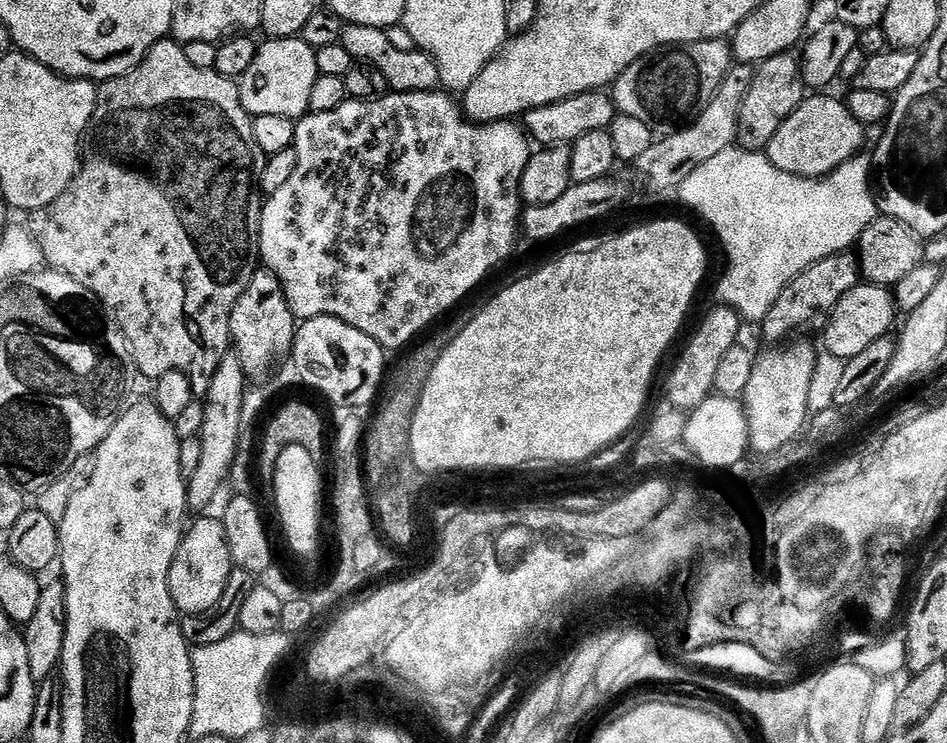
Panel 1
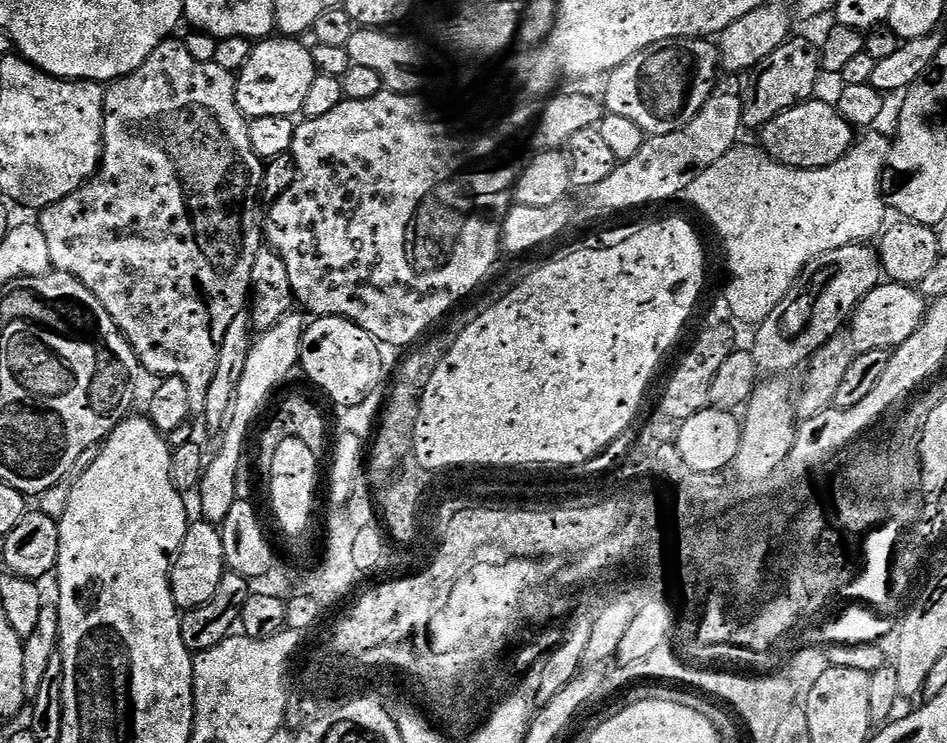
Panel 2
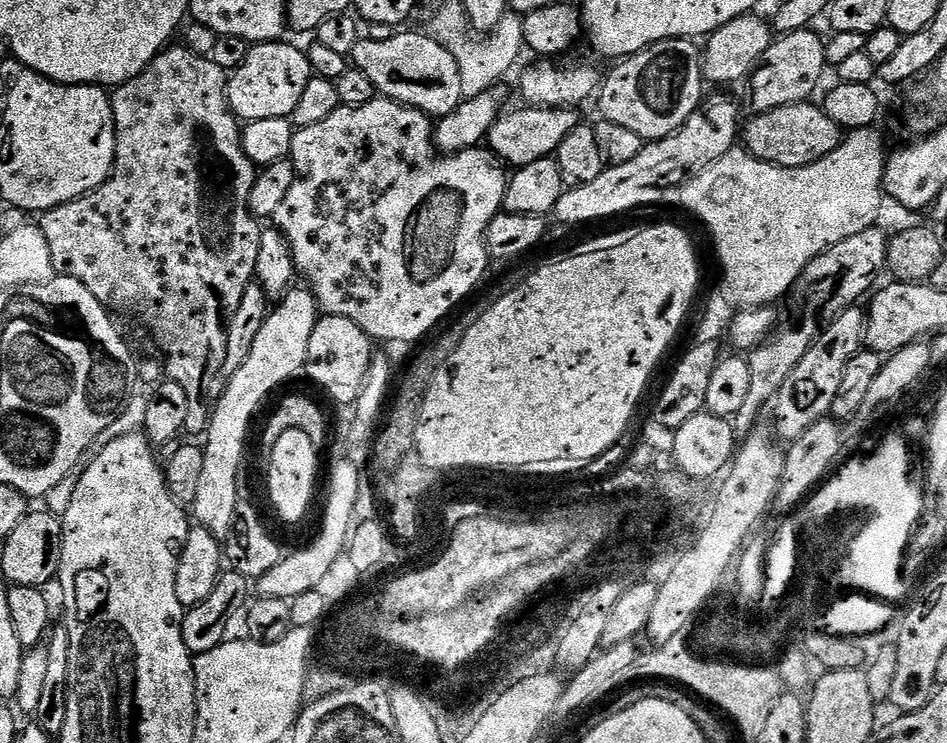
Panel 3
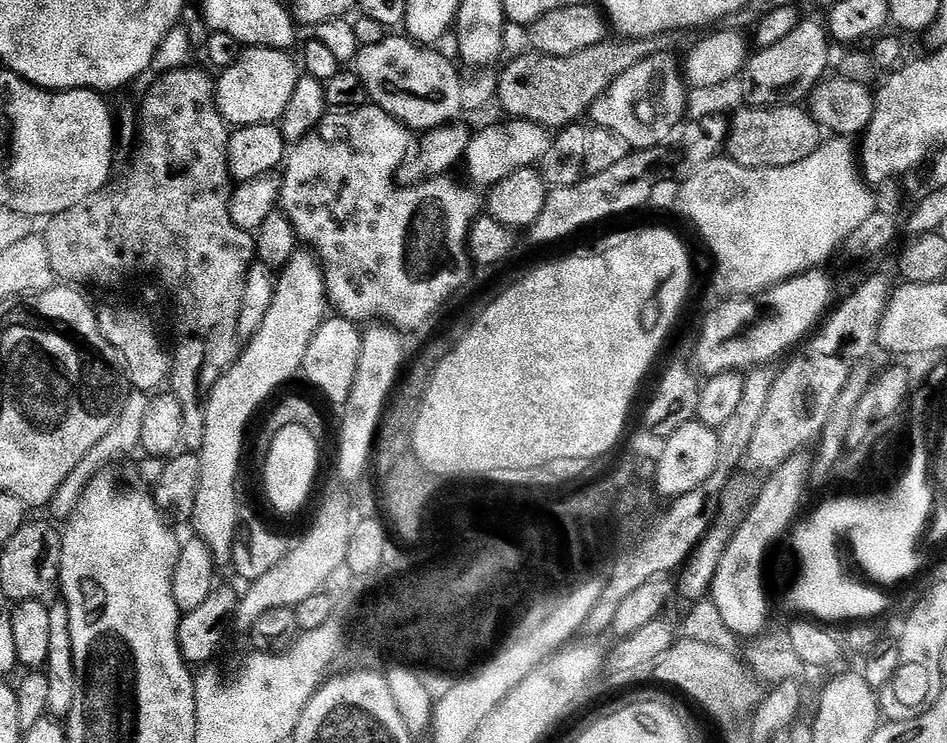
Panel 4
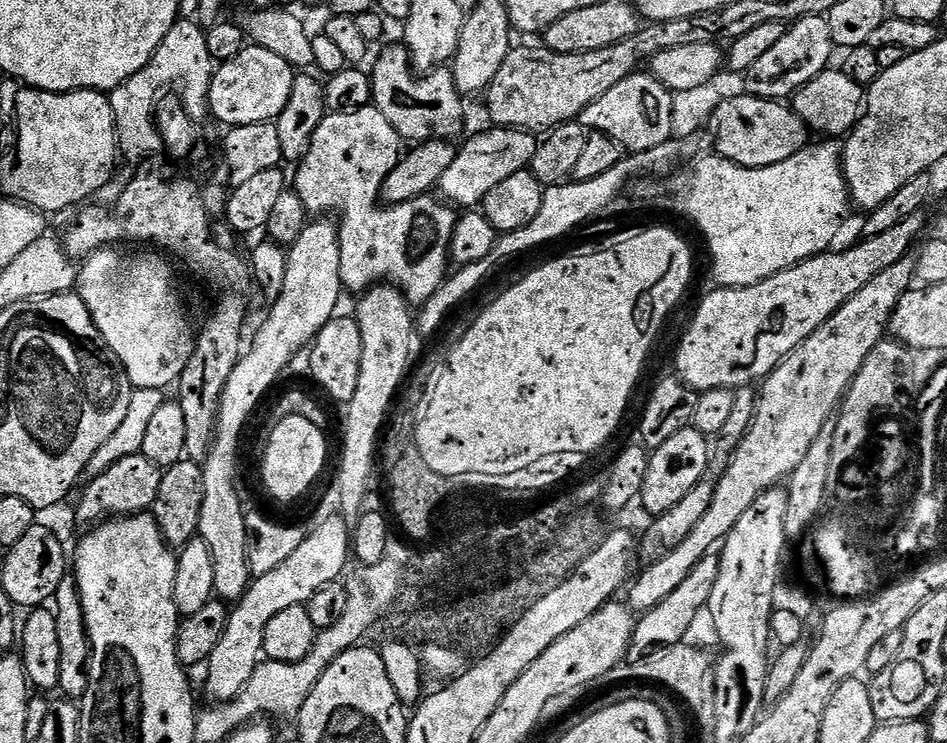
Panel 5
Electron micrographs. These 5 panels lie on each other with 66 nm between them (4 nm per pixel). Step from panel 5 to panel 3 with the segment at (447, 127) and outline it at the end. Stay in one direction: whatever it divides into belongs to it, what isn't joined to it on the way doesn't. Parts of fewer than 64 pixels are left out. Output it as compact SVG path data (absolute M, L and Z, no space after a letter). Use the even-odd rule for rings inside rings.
M400 30L396 38L387 39L386 41L374 41L369 38L361 38L356 41L354 50L352 51L350 60L355 67L362 70L362 74L366 74L366 78L370 78L370 82L374 82L377 93L385 100L396 100L399 104L406 104L411 108L416 108L420 112L426 113L429 118L439 118L450 114L465 99L462 94L462 74L458 70L458 62L454 62L454 54L450 54L450 50L446 50L446 46L442 46L433 36L420 32L406 32L408 30Z

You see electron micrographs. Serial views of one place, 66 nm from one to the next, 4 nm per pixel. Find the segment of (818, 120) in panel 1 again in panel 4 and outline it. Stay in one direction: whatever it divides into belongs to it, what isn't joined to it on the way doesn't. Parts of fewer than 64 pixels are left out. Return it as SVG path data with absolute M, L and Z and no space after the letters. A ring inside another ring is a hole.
M795 103L782 104L775 108L740 106L728 125L726 152L731 159L746 166L762 168L785 168L810 158L825 143L826 133L812 117L807 107Z

